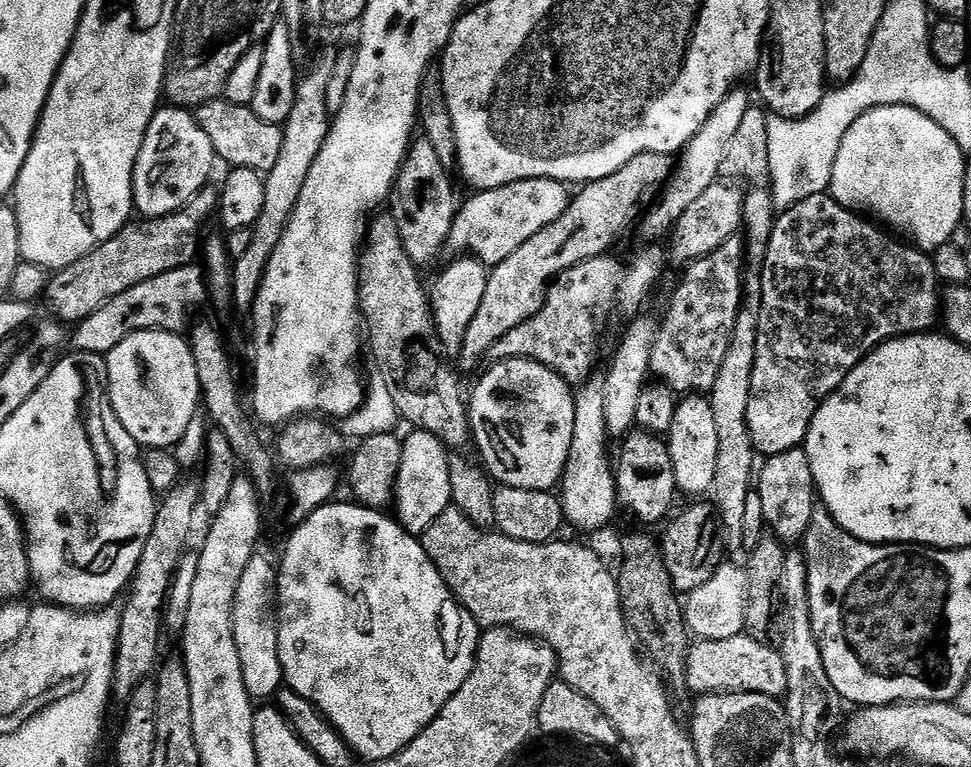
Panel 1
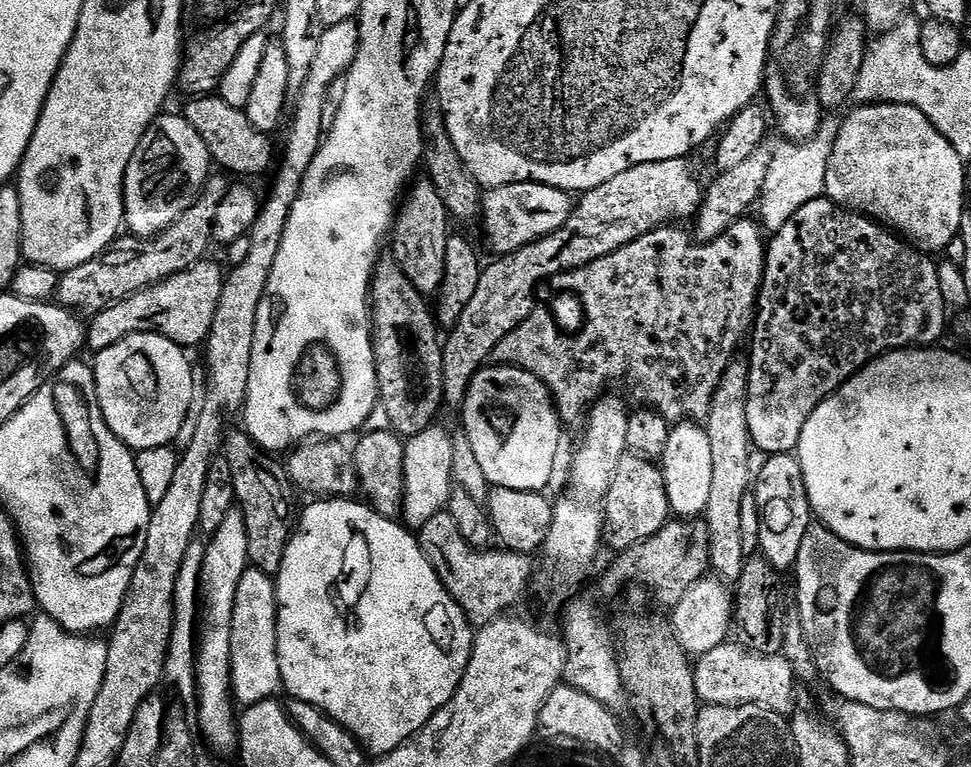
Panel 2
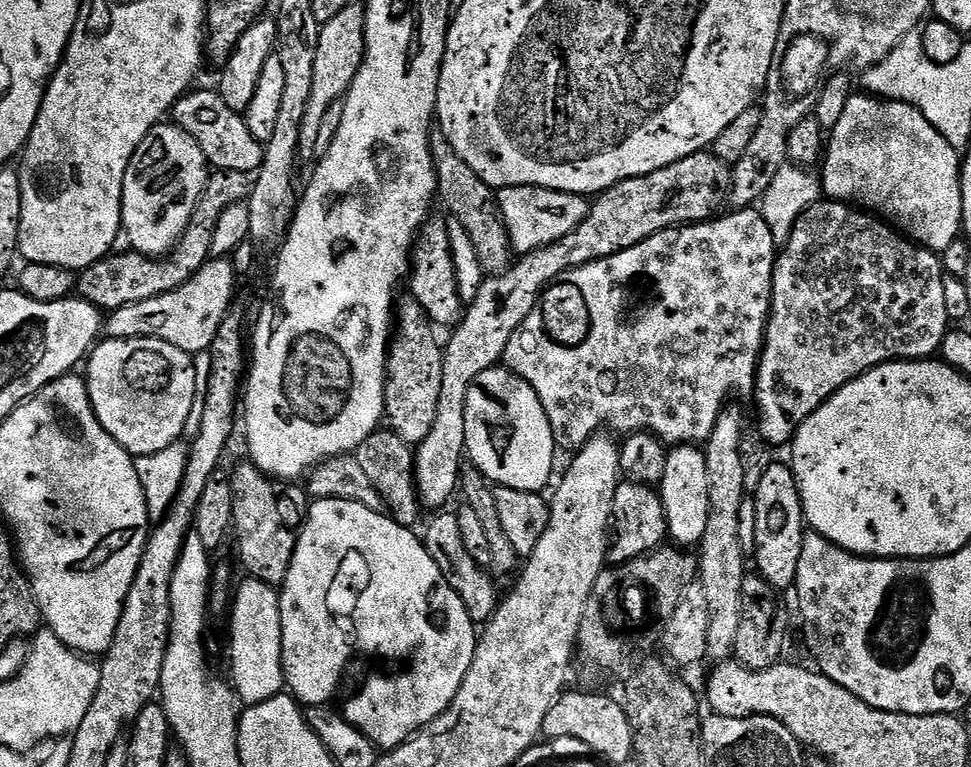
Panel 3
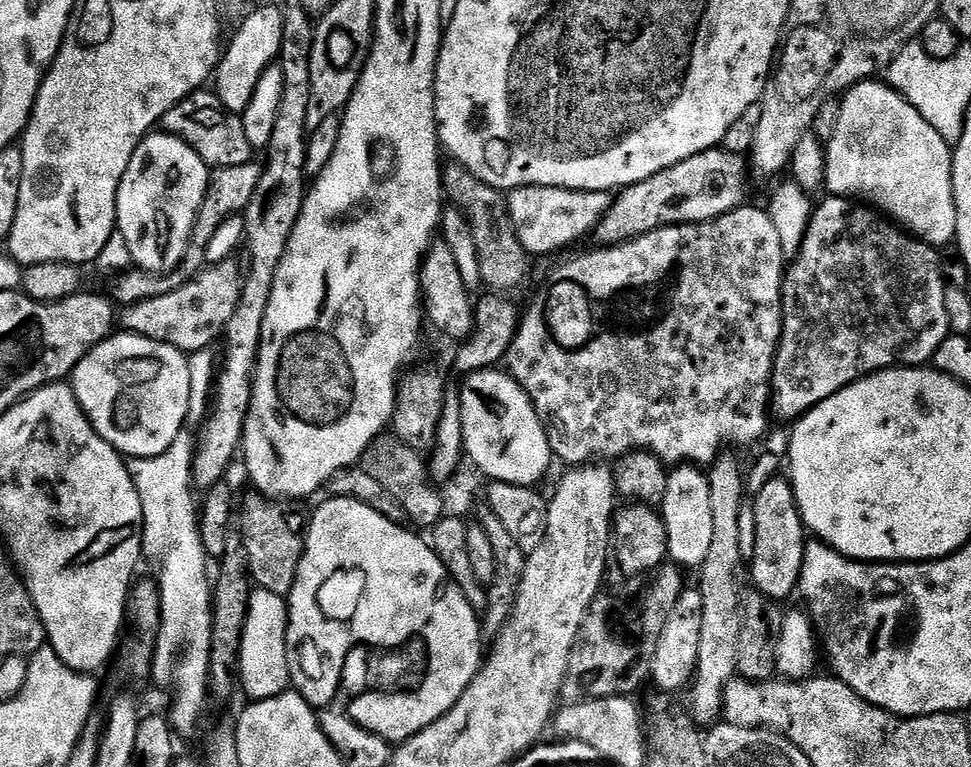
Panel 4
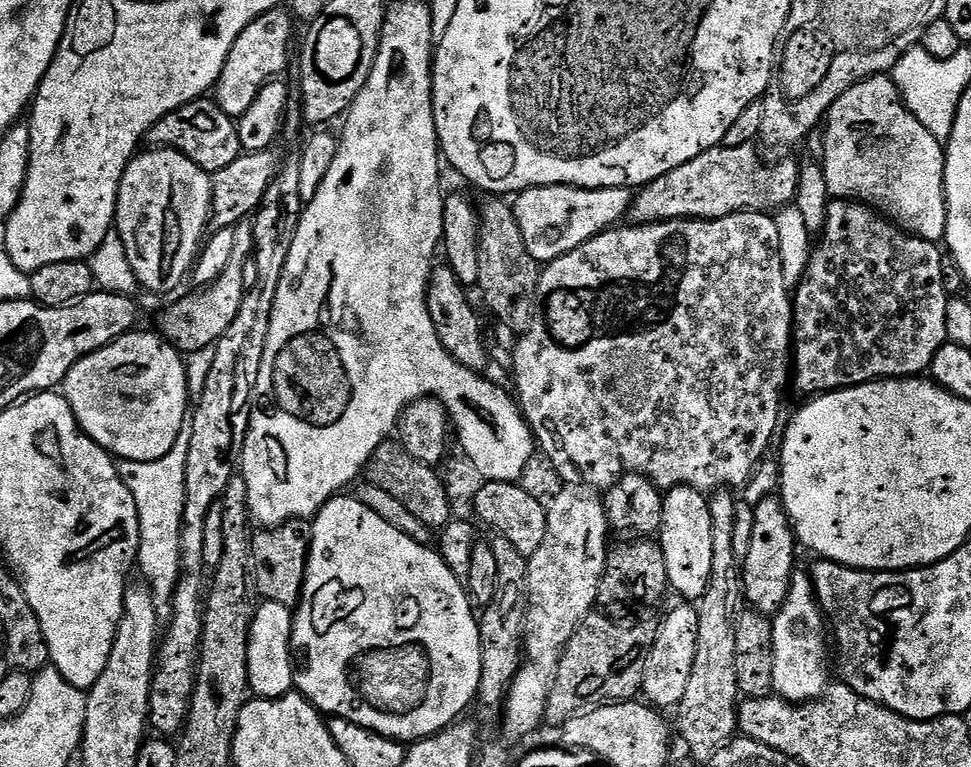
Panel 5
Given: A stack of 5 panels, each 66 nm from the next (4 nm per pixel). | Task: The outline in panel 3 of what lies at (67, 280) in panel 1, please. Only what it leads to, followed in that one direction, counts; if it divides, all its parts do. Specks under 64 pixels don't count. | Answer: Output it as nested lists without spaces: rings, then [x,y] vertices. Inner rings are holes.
[[[225,168],[215,169],[209,175],[204,193],[200,195],[198,206],[182,238],[166,258],[143,256],[135,250],[127,250],[128,252],[122,253],[121,256],[109,254],[79,273],[75,287],[79,299],[90,302],[101,310],[111,310],[130,306],[130,302],[146,302],[146,298],[178,290],[178,286],[190,282],[190,278],[194,278],[194,274],[198,274],[198,270],[202,270],[202,266],[206,266],[208,261],[213,259],[214,226],[218,226],[222,210],[245,203],[249,199],[253,183],[253,177],[249,173]]]

